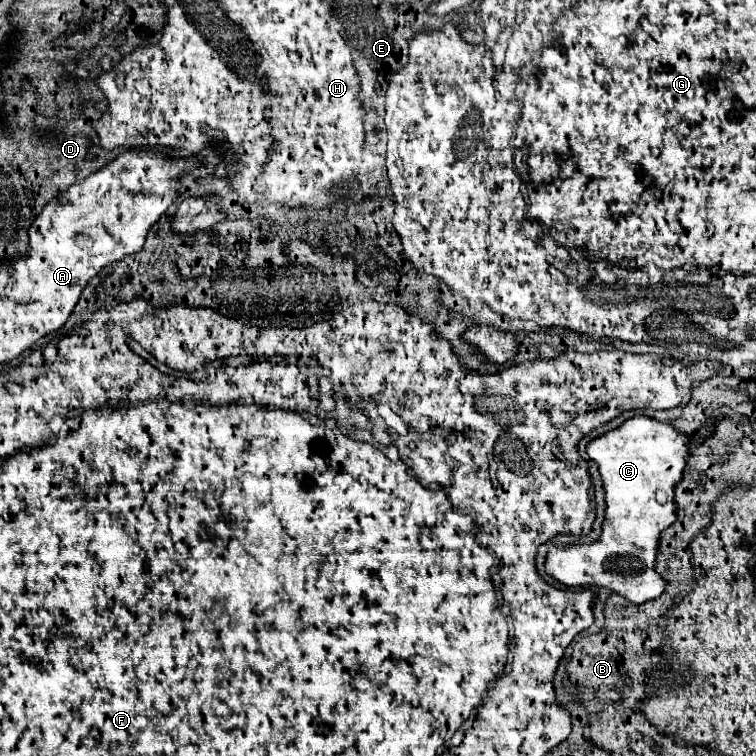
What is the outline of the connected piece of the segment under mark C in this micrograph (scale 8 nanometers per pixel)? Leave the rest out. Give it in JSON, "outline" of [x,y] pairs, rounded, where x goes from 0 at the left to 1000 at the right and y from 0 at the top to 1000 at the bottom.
{"outline":[[[839,550],[823,563],[786,579],[775,590],[780,608],[791,614],[796,630],[796,646],[802,659],[802,680],[796,690],[796,706],[783,720],[767,722],[730,722],[722,735],[722,759],[749,775],[791,775],[823,786],[836,799],[852,799],[870,791],[878,783],[878,765],[865,757],[865,741],[870,730],[870,709],[894,688],[892,643],[902,632],[902,619],[910,603],[910,579],[892,569],[886,561],[870,558],[860,550]]]}

